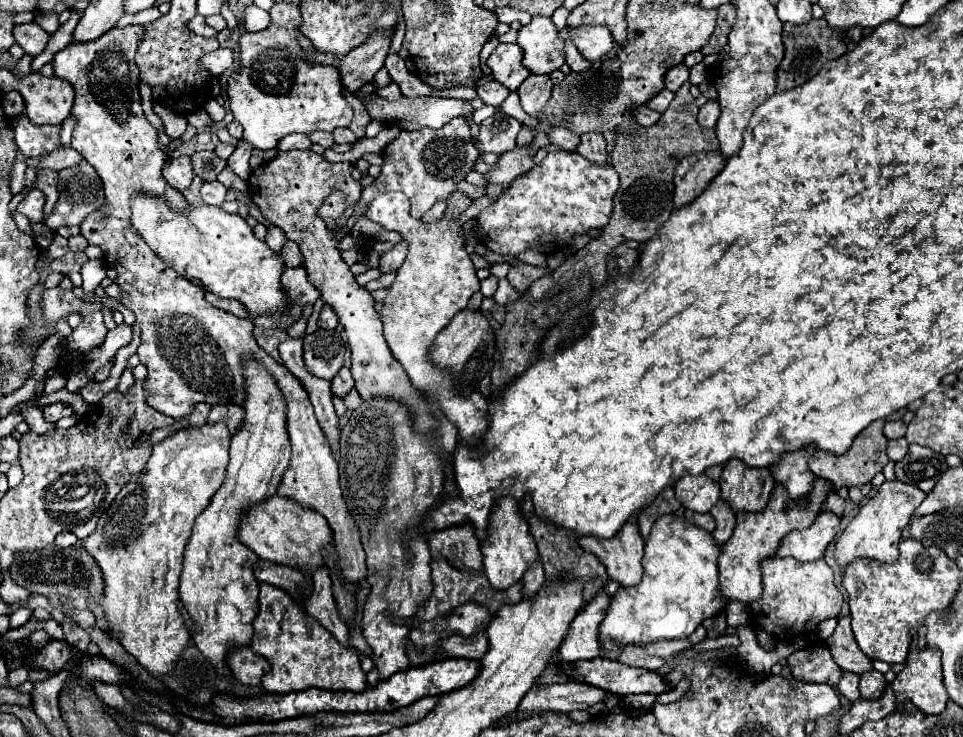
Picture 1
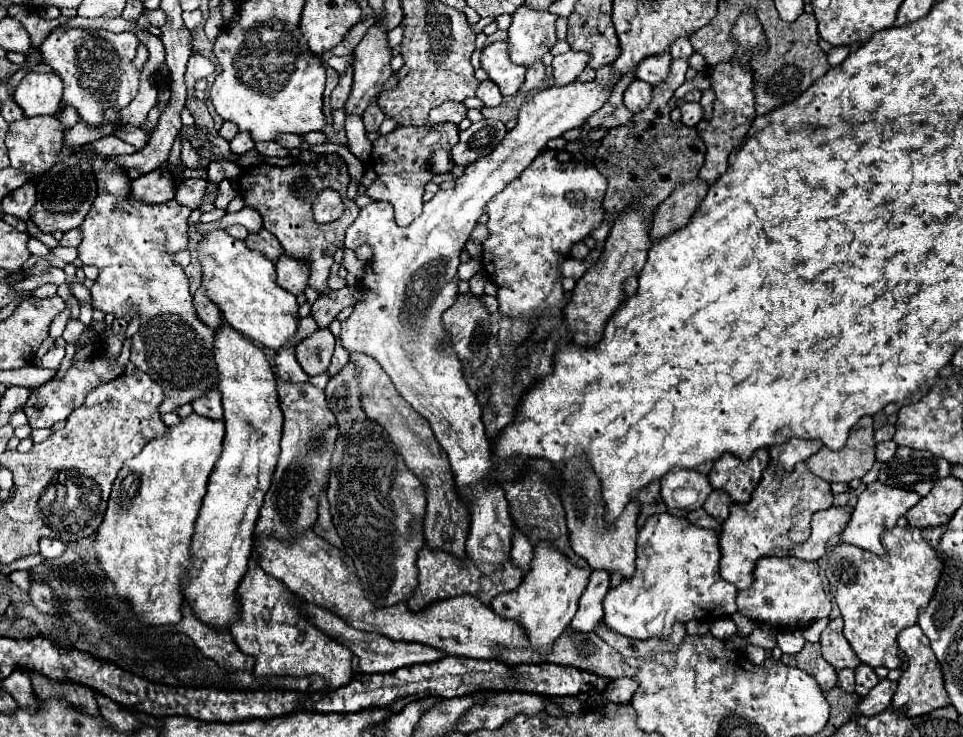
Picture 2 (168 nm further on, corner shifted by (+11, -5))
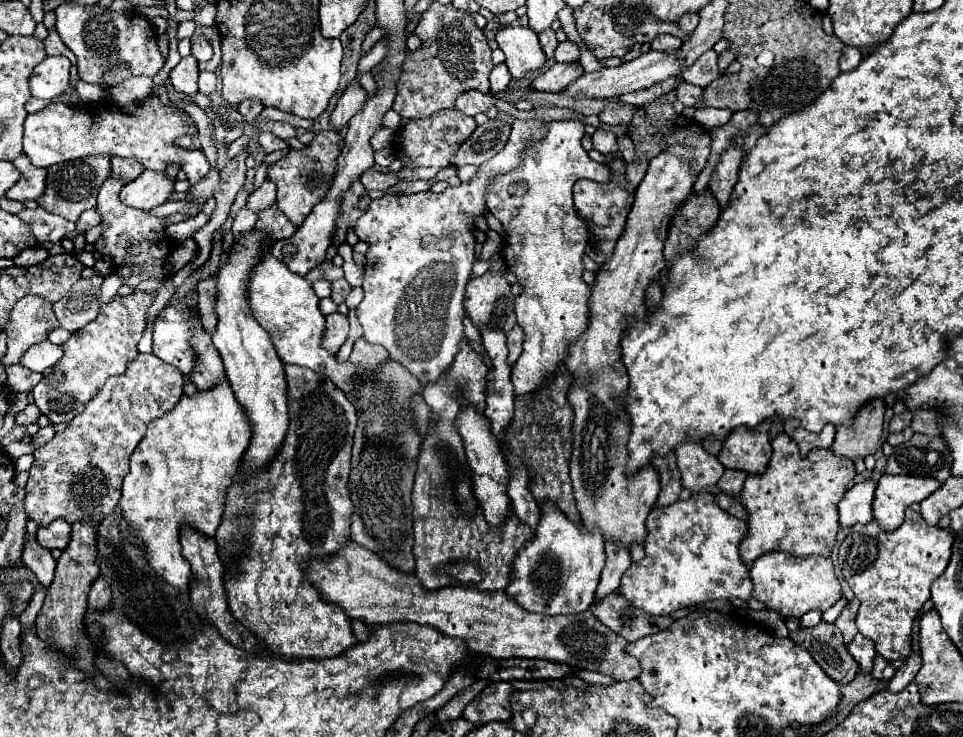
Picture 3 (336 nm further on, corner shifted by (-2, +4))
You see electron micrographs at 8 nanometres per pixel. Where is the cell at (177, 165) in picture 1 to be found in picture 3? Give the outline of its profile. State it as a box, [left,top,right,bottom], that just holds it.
[120,170,174,210]

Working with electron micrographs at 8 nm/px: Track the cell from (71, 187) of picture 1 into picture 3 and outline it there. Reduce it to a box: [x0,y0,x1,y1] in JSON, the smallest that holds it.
[38,156,110,222]

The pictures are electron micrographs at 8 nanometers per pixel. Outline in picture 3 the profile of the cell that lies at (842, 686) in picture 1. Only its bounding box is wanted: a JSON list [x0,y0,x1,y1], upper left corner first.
[848,634,876,672]

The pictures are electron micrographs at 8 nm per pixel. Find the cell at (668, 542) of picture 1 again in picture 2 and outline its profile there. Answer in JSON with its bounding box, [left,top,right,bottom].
[603,513,737,639]

